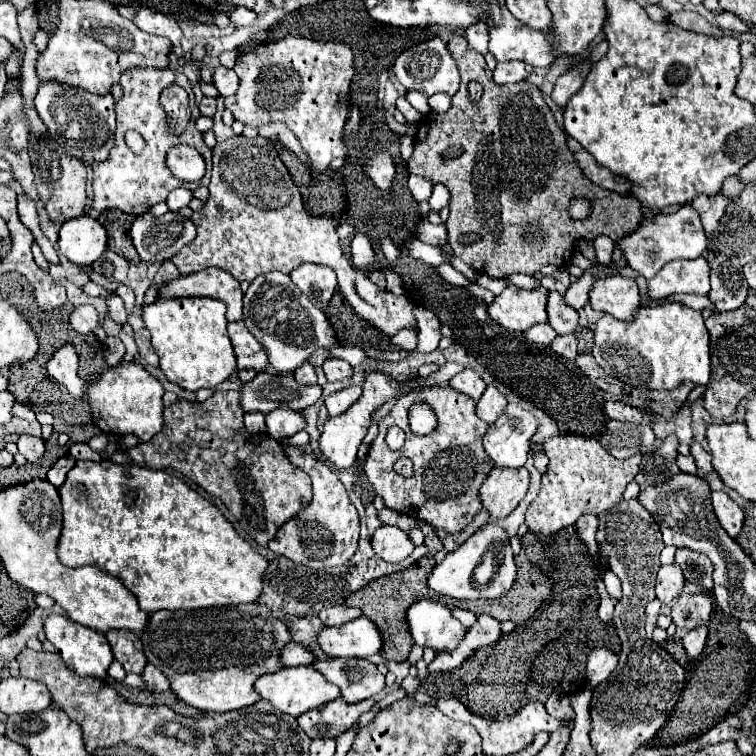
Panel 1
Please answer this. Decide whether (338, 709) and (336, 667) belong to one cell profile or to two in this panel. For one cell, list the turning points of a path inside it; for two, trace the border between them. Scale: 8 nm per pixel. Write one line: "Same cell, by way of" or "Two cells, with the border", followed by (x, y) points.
Two cells, with the border (341, 697), (343, 697), (349, 704), (361, 702), (361, 700), (367, 698), (377, 698)

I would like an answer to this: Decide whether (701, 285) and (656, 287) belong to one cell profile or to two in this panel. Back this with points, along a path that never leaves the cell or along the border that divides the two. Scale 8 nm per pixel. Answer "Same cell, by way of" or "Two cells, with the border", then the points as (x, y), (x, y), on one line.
Same cell, by way of (679, 285)

